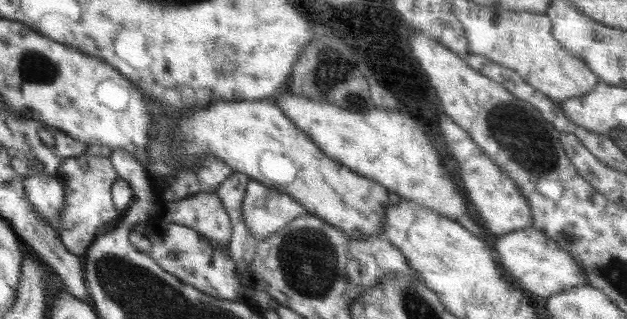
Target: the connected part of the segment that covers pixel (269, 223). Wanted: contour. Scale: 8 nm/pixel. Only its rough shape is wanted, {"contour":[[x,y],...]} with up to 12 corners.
{"contour":[[250,178],[242,201],[256,240],[306,213],[290,194]]}

